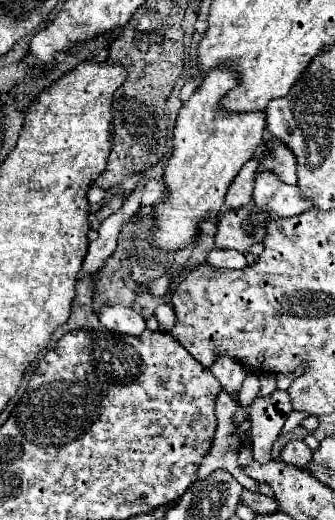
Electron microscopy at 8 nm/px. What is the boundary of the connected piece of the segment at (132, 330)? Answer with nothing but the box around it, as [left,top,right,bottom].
[98,306,146,336]

